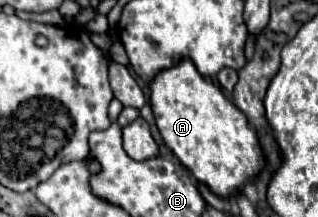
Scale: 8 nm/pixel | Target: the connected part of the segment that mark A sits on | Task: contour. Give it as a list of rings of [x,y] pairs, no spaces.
[[[180,59],[176,65],[158,71],[150,83],[150,105],[156,119],[156,127],[166,143],[166,147],[178,157],[178,161],[188,167],[192,177],[204,185],[208,185],[216,195],[230,197],[232,193],[240,193],[244,183],[248,183],[252,177],[258,175],[258,171],[264,167],[264,157],[258,147],[256,133],[250,129],[248,119],[244,113],[228,101],[220,87],[216,87],[212,81],[208,81],[204,75],[200,75],[190,59]]]

